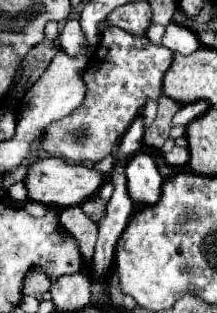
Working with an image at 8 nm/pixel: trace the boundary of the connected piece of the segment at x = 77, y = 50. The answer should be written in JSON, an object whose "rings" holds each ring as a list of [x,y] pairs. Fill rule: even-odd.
{"rings":[[[68,20],[62,34],[58,36],[60,46],[66,50],[66,54],[82,54],[86,48],[84,42],[84,32],[80,30],[80,22],[78,20]]]}

